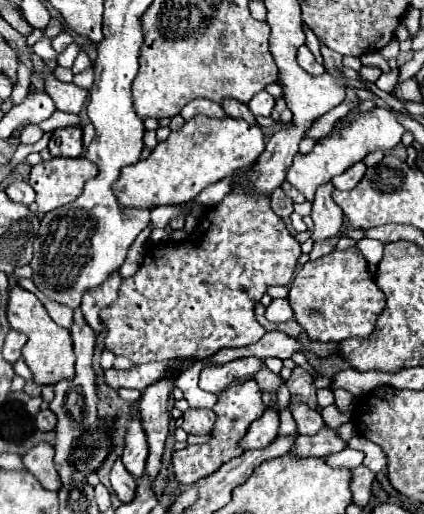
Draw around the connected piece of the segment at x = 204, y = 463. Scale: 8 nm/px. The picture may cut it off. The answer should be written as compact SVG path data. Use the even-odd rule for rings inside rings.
M249 379L245 383L237 383L237 385L227 387L219 395L219 401L213 407L213 411L217 415L217 423L215 423L215 427L211 431L211 437L213 439L209 439L209 443L205 443L205 445L187 445L185 449L173 453L173 469L175 469L175 475L185 485L191 485L191 483L199 481L201 477L207 477L207 475L215 473L217 467L221 467L229 459L239 457L243 453L239 449L237 441L245 435L245 429L249 427L249 423L255 421L255 419L259 419L263 415L261 391L259 391L257 383L253 379Z

